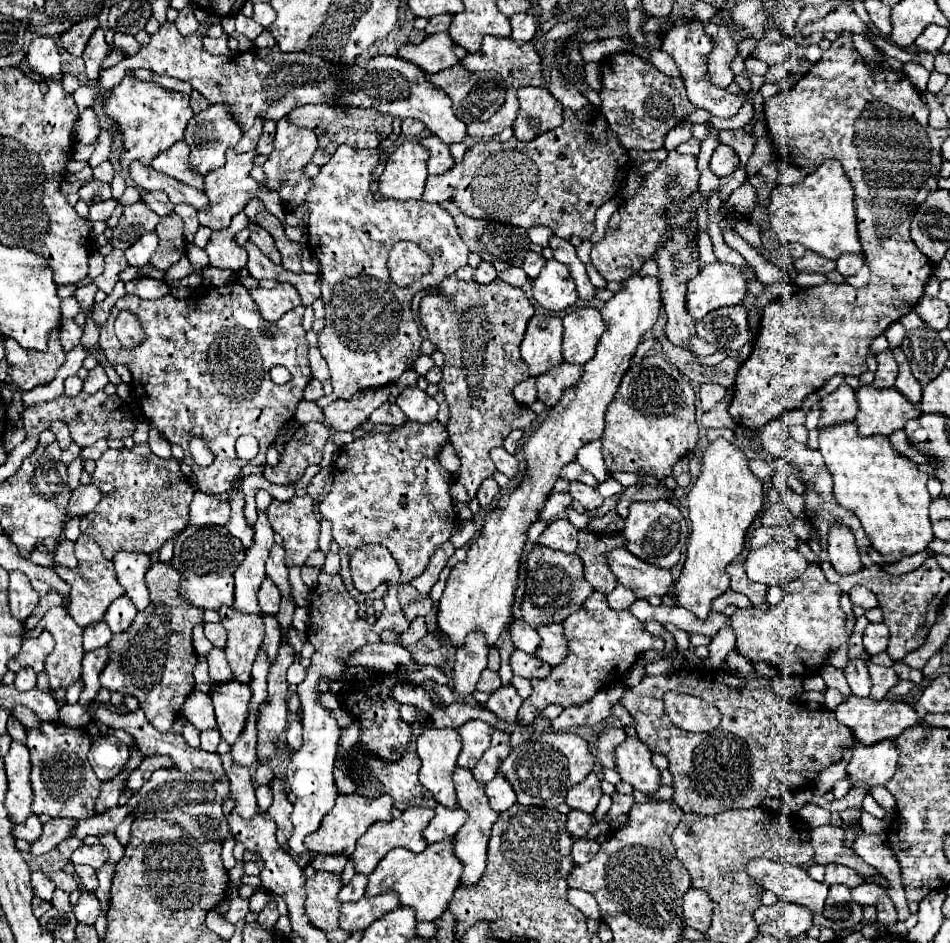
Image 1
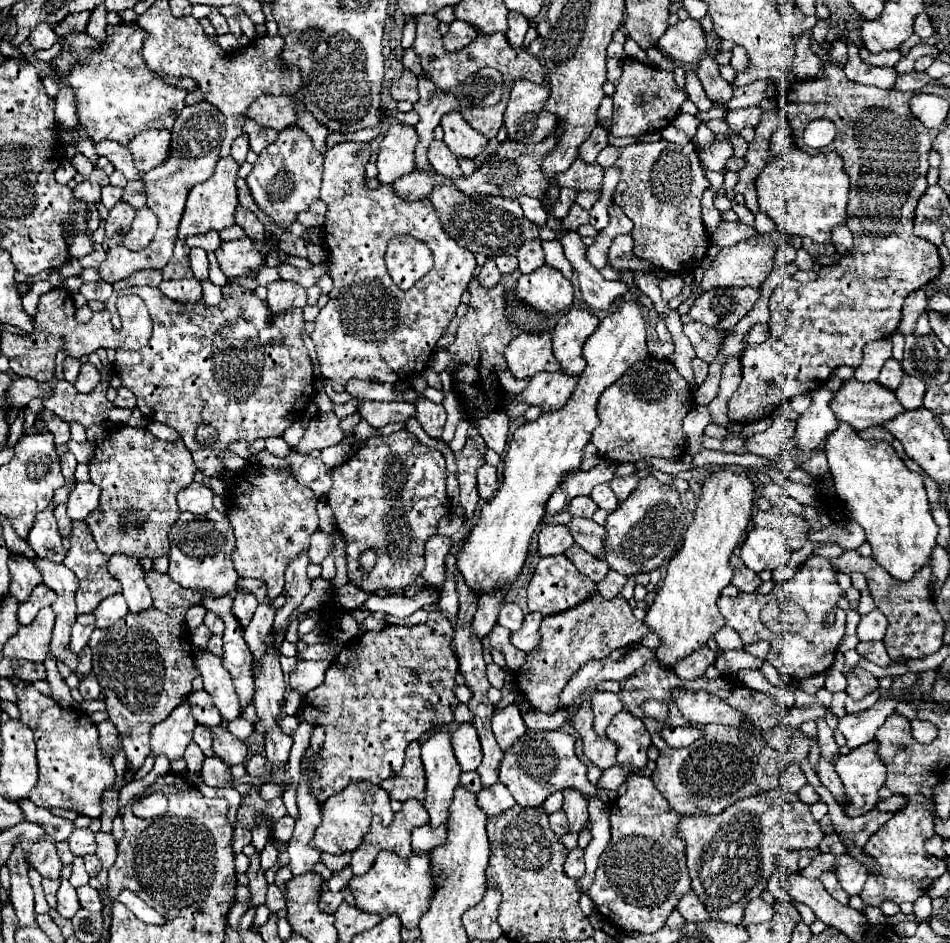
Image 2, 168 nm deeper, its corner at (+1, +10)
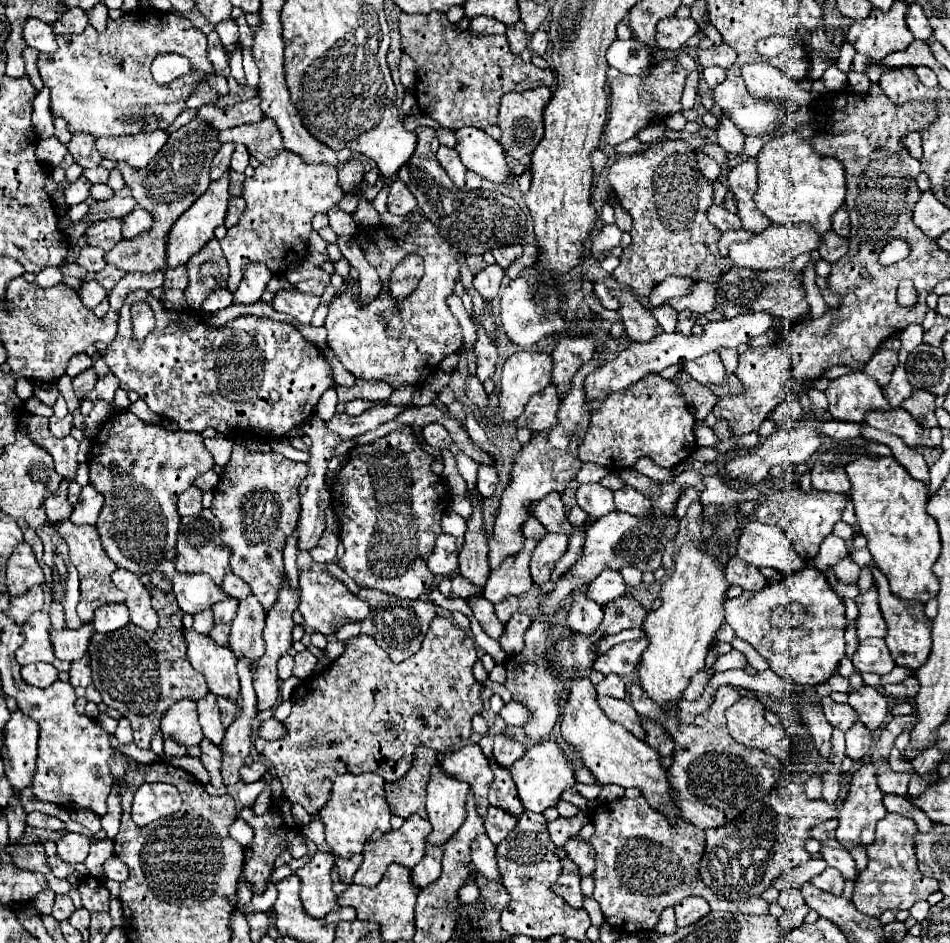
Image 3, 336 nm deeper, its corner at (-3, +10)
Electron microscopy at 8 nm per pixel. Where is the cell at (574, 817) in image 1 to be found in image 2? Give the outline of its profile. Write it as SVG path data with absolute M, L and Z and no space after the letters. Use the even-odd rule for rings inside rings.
M563 810L551 814L551 816L549 816L549 824L551 824L551 830L553 830L557 836L567 834L567 816L565 816Z

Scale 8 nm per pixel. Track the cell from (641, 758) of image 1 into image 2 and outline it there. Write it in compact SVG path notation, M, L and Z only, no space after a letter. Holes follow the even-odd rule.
M621 710L613 716L607 726L607 736L619 744L619 764L629 764L633 768L645 768L647 764L647 748L651 746L651 736L645 724L635 718L631 712Z

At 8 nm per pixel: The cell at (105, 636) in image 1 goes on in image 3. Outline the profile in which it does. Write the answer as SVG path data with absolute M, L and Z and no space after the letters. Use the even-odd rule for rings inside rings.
M87 622L77 630L51 630L51 642L55 648L55 656L59 660L75 662L87 652L87 646L93 636L93 624Z

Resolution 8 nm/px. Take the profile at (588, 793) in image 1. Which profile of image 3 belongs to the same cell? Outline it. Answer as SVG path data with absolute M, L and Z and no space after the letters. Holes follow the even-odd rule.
M571 836L565 844L567 858L571 858L579 866L579 874L587 876L595 870L595 850L591 848L591 842L579 836Z

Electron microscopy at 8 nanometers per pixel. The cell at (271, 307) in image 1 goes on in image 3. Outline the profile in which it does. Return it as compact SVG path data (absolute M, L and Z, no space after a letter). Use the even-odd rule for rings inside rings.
M279 290L275 292L275 298L271 304L277 312L285 312L297 318L299 322L309 324L313 312L319 306L319 298L315 294L303 294L297 290Z

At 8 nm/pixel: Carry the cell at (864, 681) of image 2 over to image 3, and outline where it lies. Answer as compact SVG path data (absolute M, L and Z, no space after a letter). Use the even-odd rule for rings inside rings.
M863 684L859 690L849 692L849 704L859 714L859 722L863 722L867 728L875 730L883 724L887 714L887 700L877 688Z

